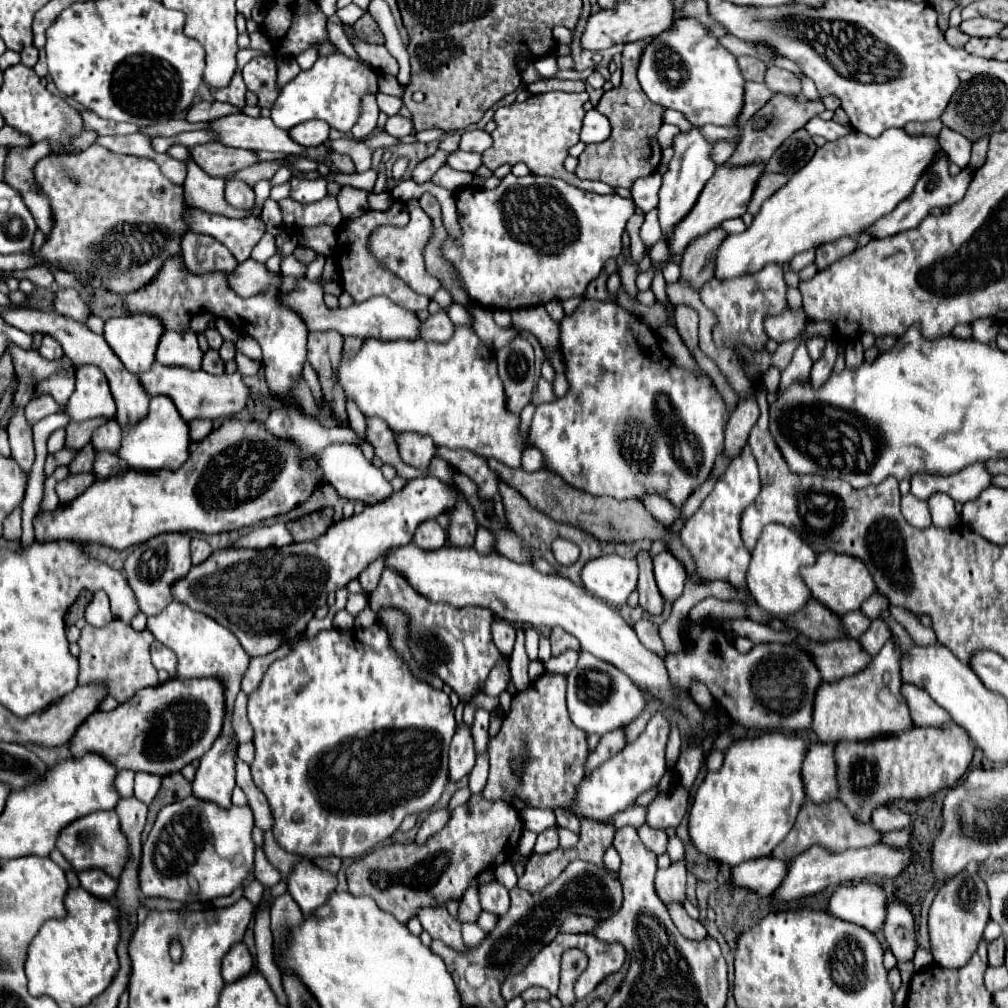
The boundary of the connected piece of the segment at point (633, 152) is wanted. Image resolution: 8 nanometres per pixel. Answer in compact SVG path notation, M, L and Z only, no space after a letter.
M640 39L634 43L624 45L622 51L622 85L618 89L610 89L602 95L600 103L596 109L606 115L612 123L612 135L604 143L596 145L586 145L584 153L578 157L578 167L576 175L580 179L594 179L594 181L604 181L610 187L626 187L630 189L632 181L644 175L652 175L660 163L660 145L656 141L656 131L662 125L662 111L664 107L648 101L646 93L642 91L636 71L640 65L640 57L648 45L648 39Z

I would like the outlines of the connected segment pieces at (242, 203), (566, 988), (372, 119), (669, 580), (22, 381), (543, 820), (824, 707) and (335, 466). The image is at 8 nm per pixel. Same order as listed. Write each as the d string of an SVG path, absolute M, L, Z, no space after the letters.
M230 179L226 181L226 201L236 209L252 211L256 205L256 195L248 183L240 179Z
M566 949L562 955L562 973L560 973L560 989L558 997L564 1005L572 1005L576 1001L574 997L574 981L578 975L588 967L588 955L580 949Z
M374 93L362 95L362 99L360 99L360 117L358 117L356 125L352 127L352 135L358 137L358 139L368 135L376 127L378 113L380 113L380 109L376 105L376 95Z
M662 551L654 557L654 575L658 589L666 601L674 601L682 595L686 567L670 551Z
M8 341L6 349L10 351L14 361L14 369L18 375L18 389L32 391L36 383L52 377L54 373L70 373L70 375L76 373L76 365L66 355L62 355L56 361L50 361L50 359L44 359L38 351L20 349L12 341Z
M522 809L520 815L524 817L524 829L530 829L534 833L556 825L552 809Z
M892 637L864 671L860 671L848 679L840 679L836 683L820 685L820 689L816 693L816 709L814 709L812 729L822 743L840 743L846 739L848 741L868 741L868 739L876 739L882 735L894 735L894 733L908 731L914 727L914 721L910 717L910 709L908 709L900 689L902 689L900 645L898 645L898 637Z
M332 443L328 445L318 457L316 457L318 467L322 469L324 479L342 495L348 499L362 499L366 503L378 503L382 499L386 499L392 493L390 483L384 479L382 471L372 465L364 453L360 451L358 445L352 443Z

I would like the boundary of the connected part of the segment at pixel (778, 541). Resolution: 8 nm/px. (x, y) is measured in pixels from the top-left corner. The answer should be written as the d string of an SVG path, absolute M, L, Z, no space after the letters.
M770 523L762 529L762 535L756 543L756 549L752 551L752 561L748 567L748 579L746 585L750 593L754 595L758 607L762 607L768 615L786 619L808 603L812 597L812 591L806 587L806 583L800 577L800 567L804 565L814 565L816 553L812 547L808 547L792 529L780 525L780 523Z

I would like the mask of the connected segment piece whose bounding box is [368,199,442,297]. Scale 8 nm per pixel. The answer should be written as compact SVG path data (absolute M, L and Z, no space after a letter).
M410 199L408 209L410 209L410 223L406 227L392 227L392 225L376 227L370 233L368 249L384 269L398 275L410 289L414 289L420 295L434 297L434 293L442 287L442 283L436 277L432 277L424 265L424 247L428 245L428 241L434 233L434 225L432 225L432 219L418 205L418 199Z

